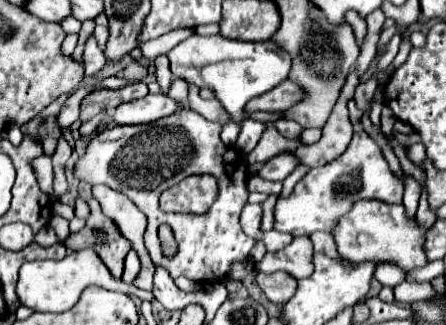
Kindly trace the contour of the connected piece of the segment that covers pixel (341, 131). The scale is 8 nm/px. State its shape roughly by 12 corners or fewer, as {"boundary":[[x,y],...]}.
{"boundary":[[347,76],[323,138],[293,154],[309,168],[335,160],[351,142],[347,102],[359,80]]}

